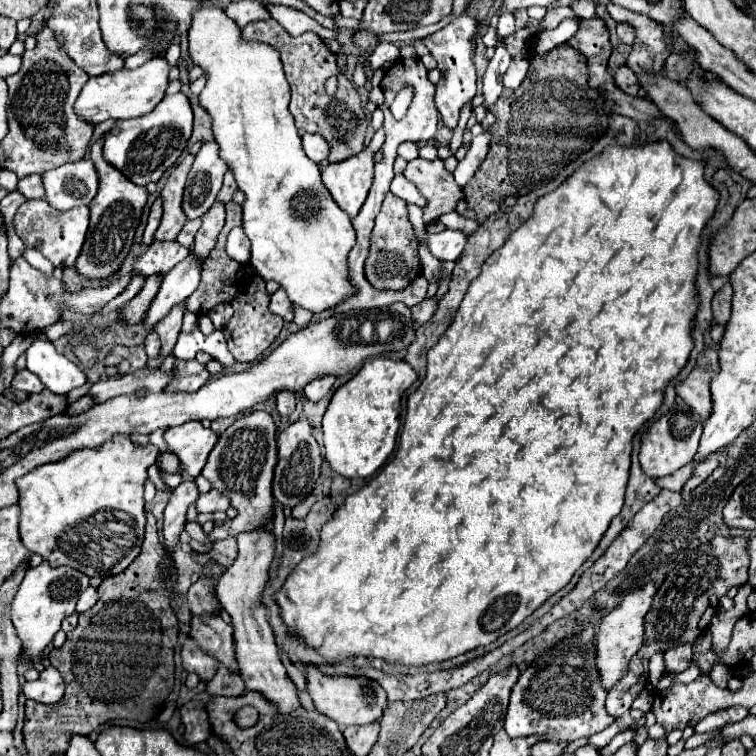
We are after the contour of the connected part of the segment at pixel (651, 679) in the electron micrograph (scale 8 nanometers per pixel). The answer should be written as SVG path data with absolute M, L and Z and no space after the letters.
M664 653L654 654L649 661L649 674L647 684L655 689L655 686L660 682L664 674Z

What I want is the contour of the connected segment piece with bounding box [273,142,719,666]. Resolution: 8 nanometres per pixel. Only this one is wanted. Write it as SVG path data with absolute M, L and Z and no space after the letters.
M655 142L655 144L647 144L647 146L637 146L637 148L621 148L621 146L605 148L599 156L595 156L593 160L585 162L583 166L579 166L575 170L575 174L565 184L561 184L557 190L549 192L547 196L543 196L535 204L535 214L521 228L517 228L507 238L507 242L499 250L495 250L495 254L491 254L489 260L483 264L481 274L469 286L469 290L467 290L467 294L465 294L465 298L463 298L463 302L461 302L461 306L459 306L459 310L455 314L455 320L445 330L445 334L439 338L439 342L427 352L427 376L421 382L421 386L413 394L407 396L403 430L401 430L399 448L397 448L393 460L389 460L377 472L377 476L371 482L367 482L361 490L357 490L355 494L349 494L345 498L343 506L337 508L337 512L323 524L321 538L319 538L319 550L315 554L303 558L303 562L299 562L295 566L297 570L291 572L287 576L287 580L283 582L283 586L275 592L273 598L275 598L277 606L281 608L281 620L293 632L295 638L303 640L307 646L313 646L323 656L325 664L337 664L343 658L351 658L351 656L381 658L381 660L385 660L389 664L411 664L411 666L443 662L443 660L451 660L451 658L455 658L459 654L467 654L469 650L475 650L479 646L487 646L493 640L497 640L499 636L503 636L505 632L517 628L547 598L551 598L555 592L559 592L573 578L573 574L579 570L579 566L593 554L593 550L599 544L599 540L603 538L609 522L623 508L625 486L627 486L629 466L631 466L631 442L633 442L633 436L645 426L647 420L651 420L655 416L655 412L663 404L663 392L665 392L667 384L671 382L671 378L675 378L681 372L681 368L685 366L685 362L689 358L689 352L693 348L691 326L693 326L693 318L695 318L695 312L697 312L697 306L699 306L697 290L695 290L697 246L699 246L701 230L707 224L707 220L713 216L717 202L719 202L719 192L715 188L711 188L711 184L705 180L701 162L693 162L693 160L687 160L687 158L675 154L675 150L667 142Z

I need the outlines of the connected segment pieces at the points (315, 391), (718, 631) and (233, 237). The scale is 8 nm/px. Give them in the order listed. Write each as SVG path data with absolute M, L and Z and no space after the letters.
M335 376L315 378L315 380L311 380L311 384L307 384L307 386L303 388L303 394L305 394L309 400L317 402L317 400L321 400L321 398L329 392L329 388L333 386L333 382L335 382Z
M749 584L739 586L737 596L733 598L735 606L733 606L731 610L717 610L717 614L711 618L709 632L711 632L711 636L713 636L713 646L715 646L715 650L725 650L725 646L727 646L729 638L731 638L731 630L733 630L735 622L737 622L743 614L749 612L745 600L747 600L747 594L751 594L751 592L753 592L753 588L751 588Z
M233 228L227 236L227 254L237 260L239 264L247 264L249 256L251 256L251 242L245 236L243 228Z

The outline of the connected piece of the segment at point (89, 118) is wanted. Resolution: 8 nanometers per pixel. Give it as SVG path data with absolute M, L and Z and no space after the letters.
M163 56L151 58L147 64L135 68L135 70L119 70L101 74L95 78L89 78L83 90L79 92L79 98L75 102L75 114L79 114L81 120L89 124L101 124L105 120L121 120L121 118L137 118L147 112L151 112L167 90L167 76L169 76L169 64Z

